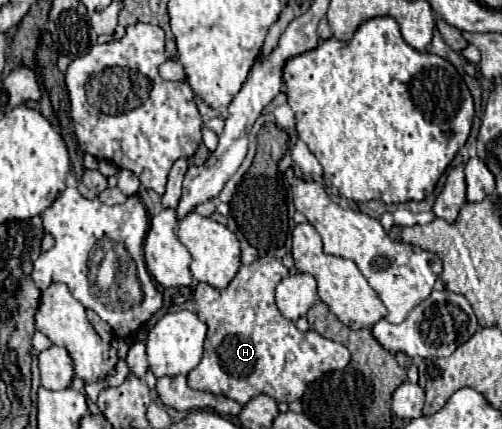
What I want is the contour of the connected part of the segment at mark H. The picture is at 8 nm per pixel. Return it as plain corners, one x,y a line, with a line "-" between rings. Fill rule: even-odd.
261,257
253,261
251,265
241,265
235,279
225,289
215,289
207,283
197,285
193,299
197,305
199,319
203,319
207,325
207,339
205,339
205,353
199,367
195,367
195,371
187,375
189,387
199,391
209,391
215,395
225,395
241,405
245,405
255,395
269,395
277,403
281,401
291,403
301,399
307,385
315,381
317,377
321,377
323,373
345,369
345,365
349,363
347,347
343,347
341,343
329,341
315,331
301,333
295,327
295,323
279,315
279,309
275,305
275,287
287,275
289,275
289,269
279,259

